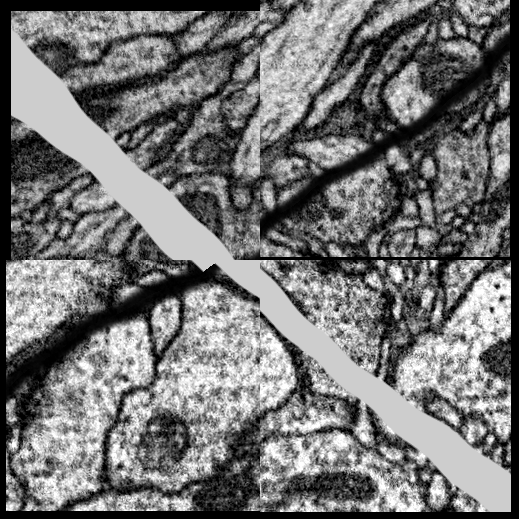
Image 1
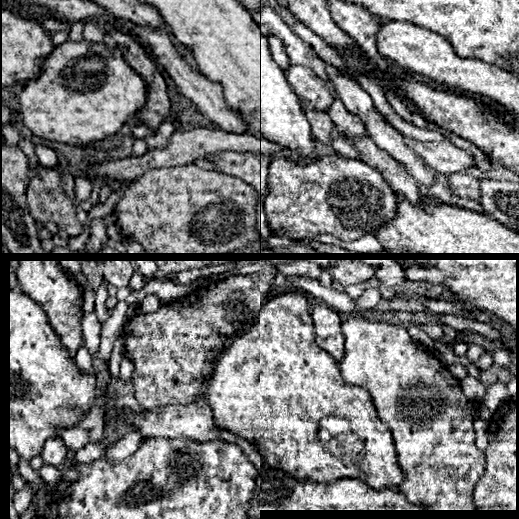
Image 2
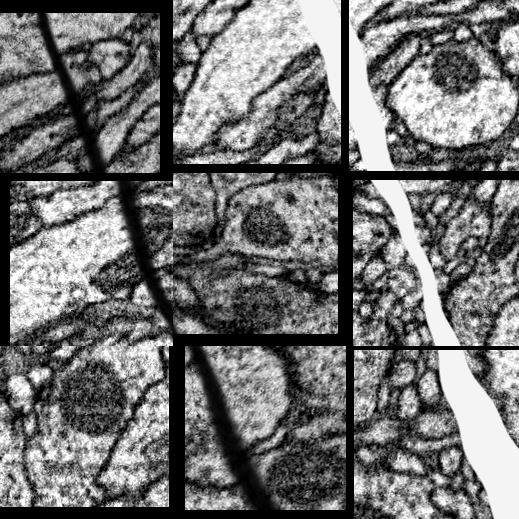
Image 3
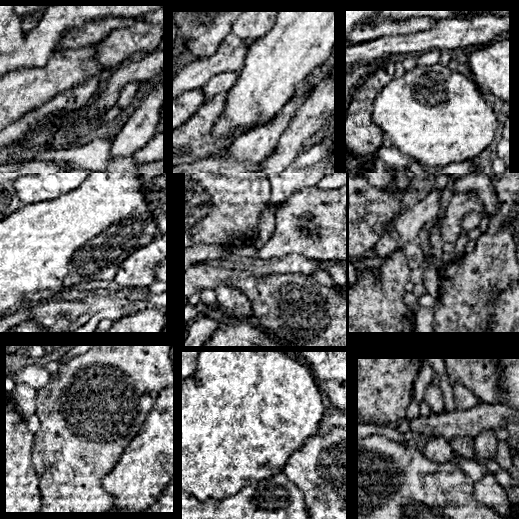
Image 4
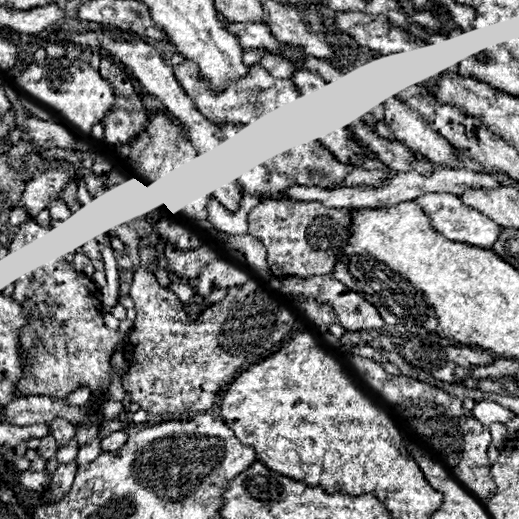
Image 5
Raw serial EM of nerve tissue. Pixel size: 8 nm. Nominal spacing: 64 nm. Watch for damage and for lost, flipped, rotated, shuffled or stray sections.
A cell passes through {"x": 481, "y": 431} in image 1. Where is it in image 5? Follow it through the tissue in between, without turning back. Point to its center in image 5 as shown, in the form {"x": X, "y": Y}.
{"x": 62, "y": 432}

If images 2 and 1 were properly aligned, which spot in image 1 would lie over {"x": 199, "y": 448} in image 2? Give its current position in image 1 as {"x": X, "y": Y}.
{"x": 304, "y": 440}

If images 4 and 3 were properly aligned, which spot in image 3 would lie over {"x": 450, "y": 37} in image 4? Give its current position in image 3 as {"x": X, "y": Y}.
{"x": 481, "y": 16}

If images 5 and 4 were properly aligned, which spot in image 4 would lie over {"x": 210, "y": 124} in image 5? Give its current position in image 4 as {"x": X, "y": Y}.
{"x": 274, "y": 136}

